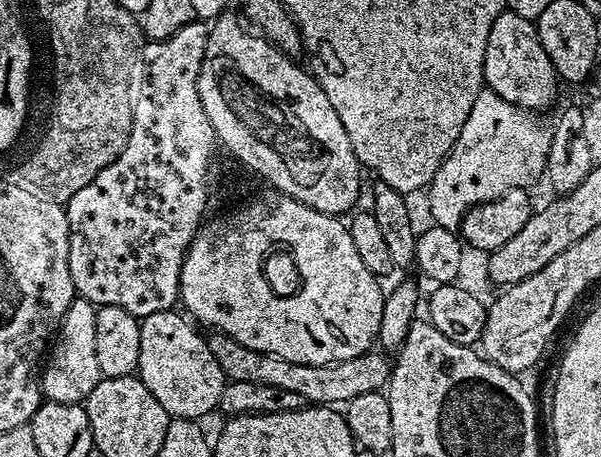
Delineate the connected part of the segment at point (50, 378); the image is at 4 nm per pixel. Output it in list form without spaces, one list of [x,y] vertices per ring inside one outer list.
[[[77,296],[70,303],[40,373],[40,391],[47,400],[54,403],[81,404],[88,400],[90,391],[94,391],[96,384],[101,381],[98,347],[94,344],[96,310],[97,306],[91,305],[85,297]]]

